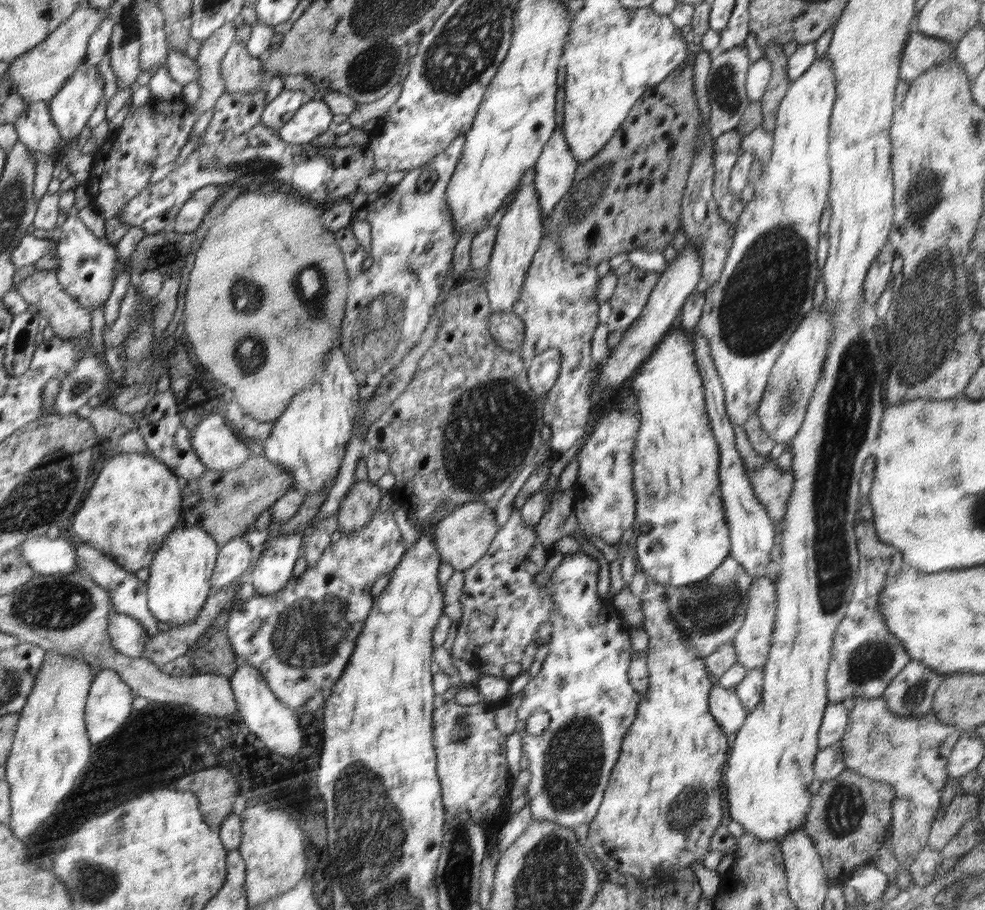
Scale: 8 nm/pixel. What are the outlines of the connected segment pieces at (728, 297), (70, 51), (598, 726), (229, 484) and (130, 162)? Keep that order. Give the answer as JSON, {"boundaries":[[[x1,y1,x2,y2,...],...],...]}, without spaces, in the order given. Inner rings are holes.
{"boundaries":[[[825,55,791,82,785,92,777,113,776,128,771,132,773,148,768,168,757,183,752,184,754,194,734,225,732,248,724,269,718,280,705,290,703,312,691,332,708,340,710,356,724,388,726,414,733,426,743,427,750,414,756,412,776,358,780,356,786,340,812,309,814,286,821,275,816,251,821,237,820,218,829,200,829,120,836,84,832,62]],[[90,5,76,8,74,14,56,28,55,32,24,57,10,63,10,81,16,91,31,105,38,102,49,102,64,87,70,76,84,64,87,47,98,24,108,16,107,9,94,9]],[[582,551,564,555,560,565,551,574,549,596,552,597,552,634,550,652,536,676,530,678,521,690,522,702,518,708,518,728,521,736,521,752,528,760,531,780,528,784,531,817,538,821,550,820,563,827,575,828,584,822,594,820,602,802,609,778,616,764,622,740,628,732,641,695,630,685,628,666,633,658,630,632,624,630,625,620,612,605,606,605,598,596,597,584,600,562],[534,712,546,712,550,716,548,729,544,734,530,735,526,731,526,718]],[[253,454,238,468,218,471,207,469,204,476,183,481,181,489,182,520,189,528,202,528,208,532,219,548,223,548,230,540,240,537,264,511,270,508,276,500,292,489,294,479,288,469,278,463,272,463,264,455]],[[151,97,138,108,130,104,122,126,111,132,104,145,99,148,93,172,84,183,92,205,104,214,105,238,110,243,118,244,131,228,131,225,122,222,120,209,148,186,148,178,154,170,166,166,178,157,198,120,199,116,193,112,193,108,186,105,180,97,173,100]]]}

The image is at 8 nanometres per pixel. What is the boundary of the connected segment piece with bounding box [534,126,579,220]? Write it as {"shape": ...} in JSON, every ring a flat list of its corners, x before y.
{"shape":[[556,126,534,167,537,173,534,187,542,209,542,220,552,213,558,201,567,194,578,166,578,160,564,139,563,127]]}

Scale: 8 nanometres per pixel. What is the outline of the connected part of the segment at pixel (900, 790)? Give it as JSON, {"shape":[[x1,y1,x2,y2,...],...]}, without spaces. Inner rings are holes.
{"shape":[[882,697,854,698,854,708,840,740,844,762,848,769,894,787,890,837,900,864,927,846,948,780,948,757,961,733,954,725,940,722,932,710,924,716,898,716,888,710]]}

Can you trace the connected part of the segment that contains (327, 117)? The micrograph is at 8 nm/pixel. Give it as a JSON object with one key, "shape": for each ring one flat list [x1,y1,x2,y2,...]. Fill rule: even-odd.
{"shape":[[322,99,303,103,298,111,278,130,280,140,290,144,310,144,332,125,334,114]]}

